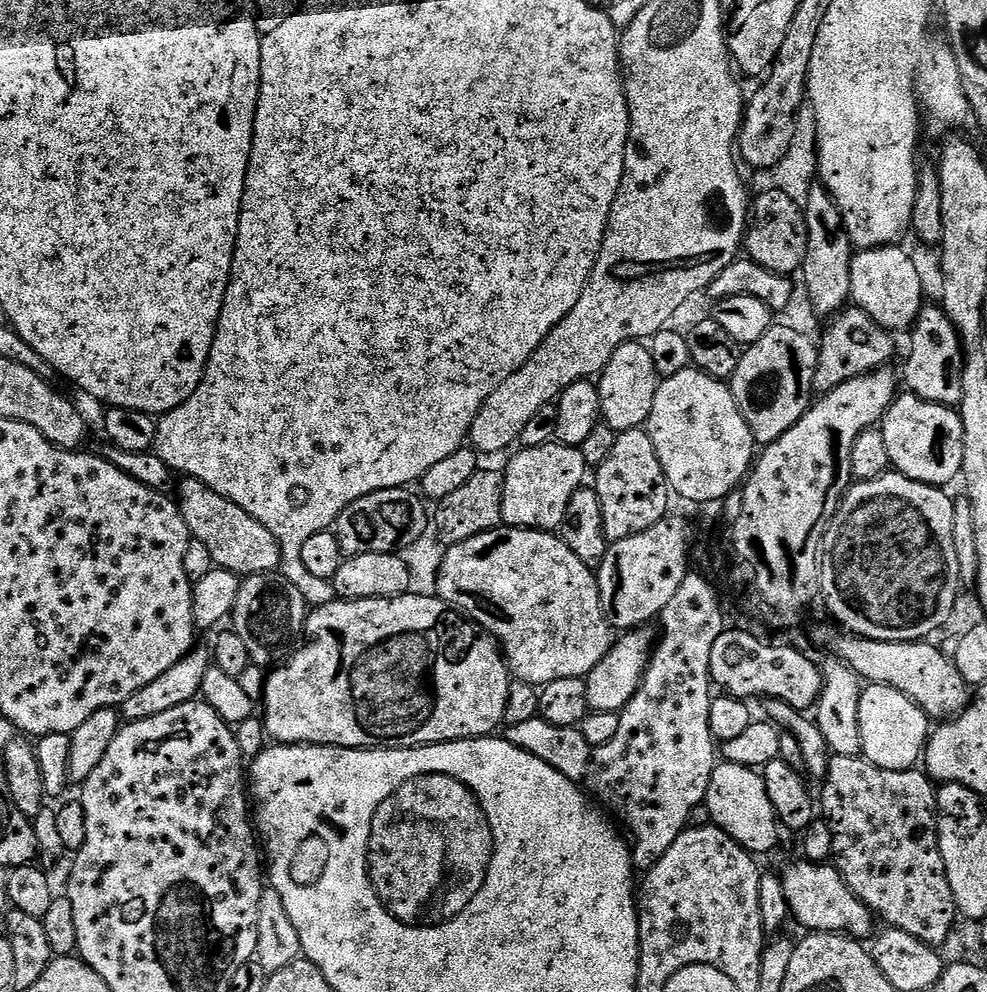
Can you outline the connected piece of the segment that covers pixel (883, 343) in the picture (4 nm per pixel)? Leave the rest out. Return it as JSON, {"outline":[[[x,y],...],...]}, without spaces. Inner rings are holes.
{"outline":[[[852,307],[838,318],[841,320],[829,326],[824,341],[819,341],[820,364],[816,367],[816,384],[822,386],[821,389],[831,390],[859,376],[867,376],[885,367],[889,363],[888,359],[896,352],[893,333],[882,327],[863,308]]]}

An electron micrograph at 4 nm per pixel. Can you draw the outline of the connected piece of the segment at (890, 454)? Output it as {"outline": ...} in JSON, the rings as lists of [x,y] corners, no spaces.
{"outline":[[[911,394],[901,395],[883,421],[882,431],[888,446],[887,457],[891,463],[894,462],[895,471],[902,473],[906,478],[937,486],[948,486],[951,480],[961,479],[966,454],[966,434],[962,426],[962,418],[955,407],[926,402]]]}

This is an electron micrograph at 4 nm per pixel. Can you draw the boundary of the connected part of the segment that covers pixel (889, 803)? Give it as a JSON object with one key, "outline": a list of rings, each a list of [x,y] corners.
{"outline":[[[860,754],[833,755],[829,761],[828,775],[823,781],[822,812],[828,815],[826,823],[832,832],[832,846],[836,855],[834,867],[852,892],[879,919],[881,916],[885,925],[914,934],[914,938],[927,944],[941,946],[953,939],[958,924],[958,909],[940,849],[937,789],[931,779],[920,780],[918,773],[916,770],[899,772],[879,768]]]}

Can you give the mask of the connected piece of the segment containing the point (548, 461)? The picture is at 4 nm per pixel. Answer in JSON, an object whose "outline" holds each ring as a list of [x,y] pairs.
{"outline":[[[549,442],[535,446],[527,446],[512,461],[504,472],[504,490],[506,499],[504,502],[505,525],[513,528],[535,528],[537,530],[556,530],[567,521],[568,507],[574,498],[574,494],[585,483],[584,480],[584,456],[579,447]]]}

